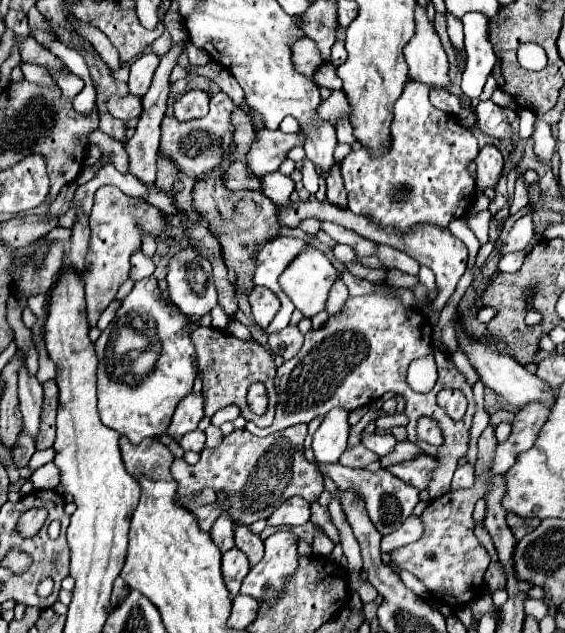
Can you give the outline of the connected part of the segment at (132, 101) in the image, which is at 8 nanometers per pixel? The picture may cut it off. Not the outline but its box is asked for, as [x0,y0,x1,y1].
[107,96,143,120]

